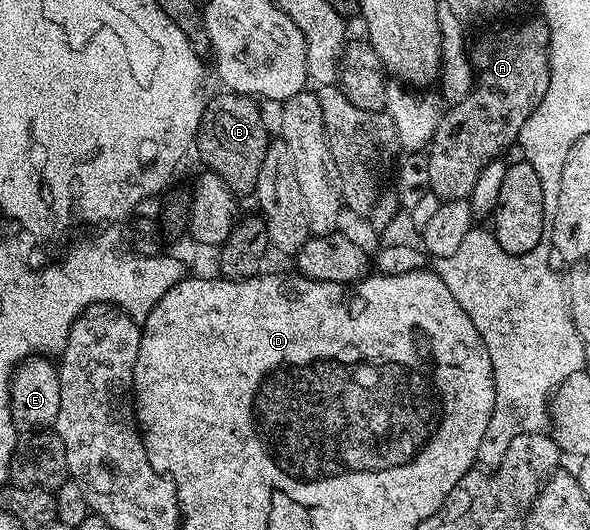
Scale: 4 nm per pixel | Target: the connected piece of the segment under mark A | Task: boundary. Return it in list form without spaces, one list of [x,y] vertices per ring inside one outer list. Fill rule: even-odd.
[[[544,20],[521,21],[518,25],[509,25],[498,33],[489,33],[471,45],[471,62],[475,74],[473,89],[461,101],[450,104],[449,110],[440,114],[434,135],[427,146],[424,176],[428,182],[428,192],[437,196],[438,202],[464,201],[479,179],[479,171],[487,163],[498,160],[509,148],[518,144],[523,123],[543,103],[549,86],[549,28]]]

